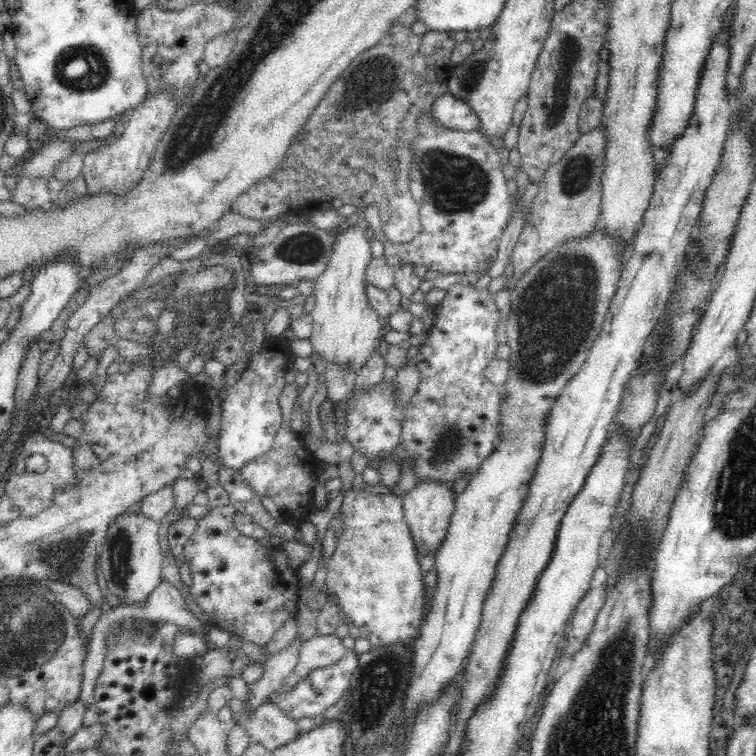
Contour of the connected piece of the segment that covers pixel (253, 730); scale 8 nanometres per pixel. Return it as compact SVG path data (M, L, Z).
M274 703L261 704L244 722L250 742L262 743L269 751L288 744L299 735L297 721Z

